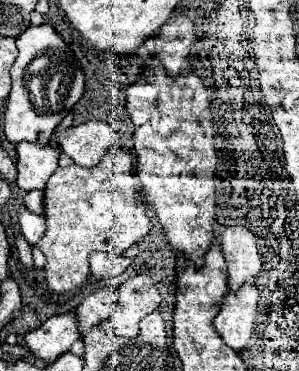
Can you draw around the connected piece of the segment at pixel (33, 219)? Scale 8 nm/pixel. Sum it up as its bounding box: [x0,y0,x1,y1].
[18,206,44,244]

